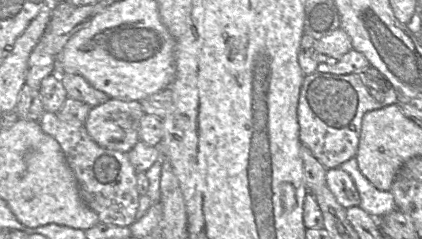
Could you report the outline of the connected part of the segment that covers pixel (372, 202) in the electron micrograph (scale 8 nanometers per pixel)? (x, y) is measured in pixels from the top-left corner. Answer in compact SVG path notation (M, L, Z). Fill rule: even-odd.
M352 158L340 165L340 168L347 172L352 178L359 196L359 207L370 216L380 219L392 211L399 211L393 195L390 191L376 189L360 172L355 158Z

